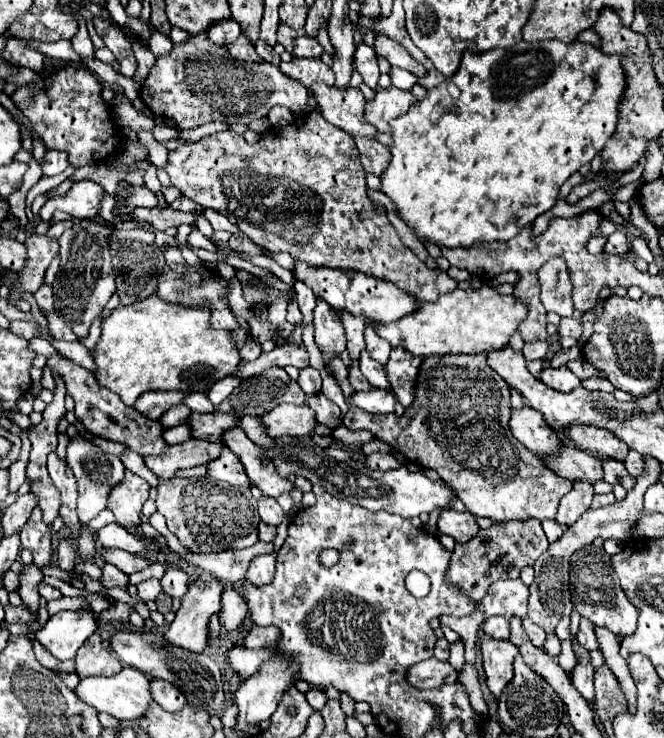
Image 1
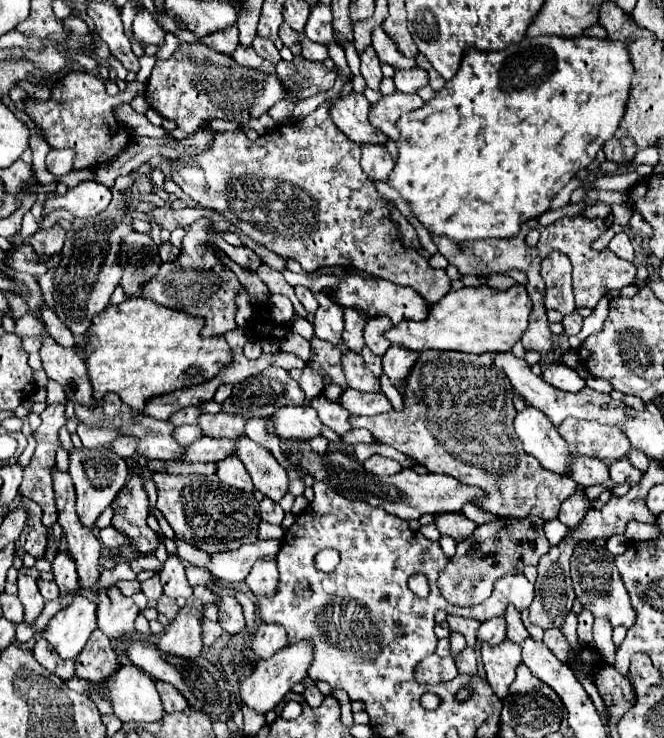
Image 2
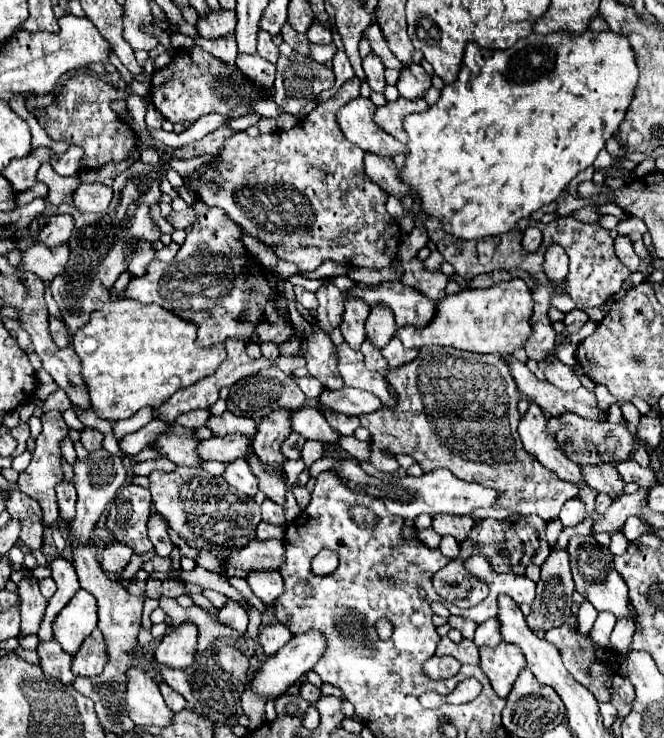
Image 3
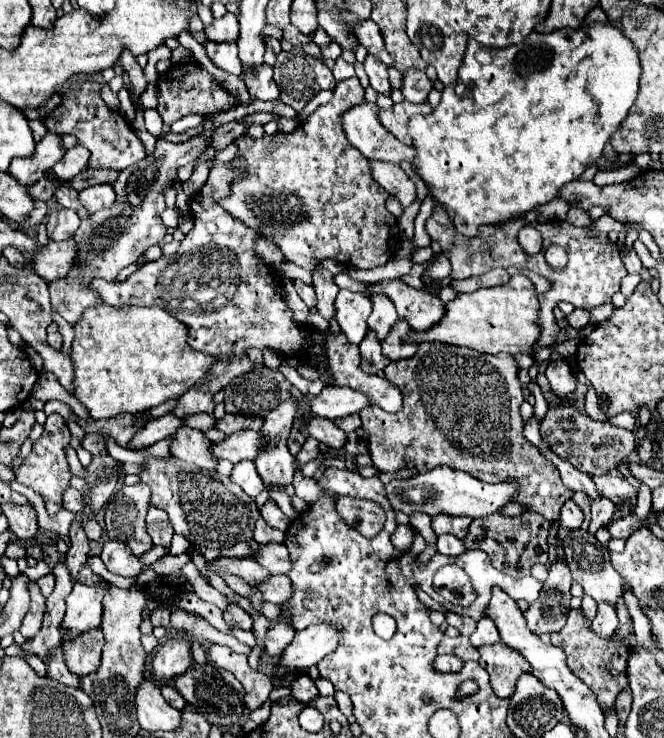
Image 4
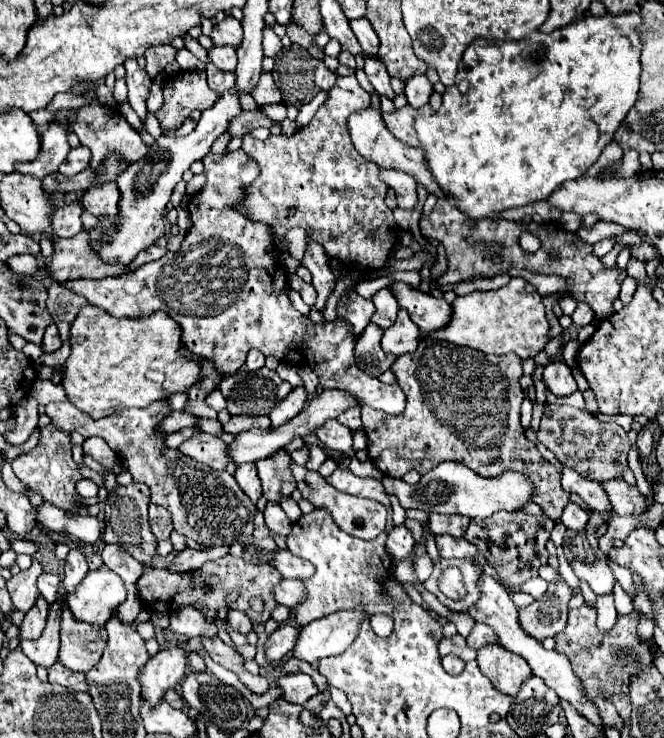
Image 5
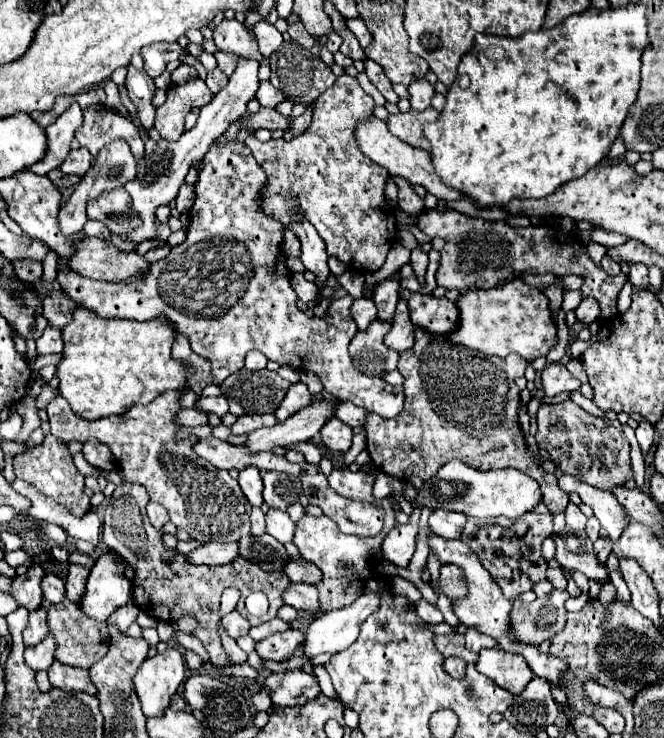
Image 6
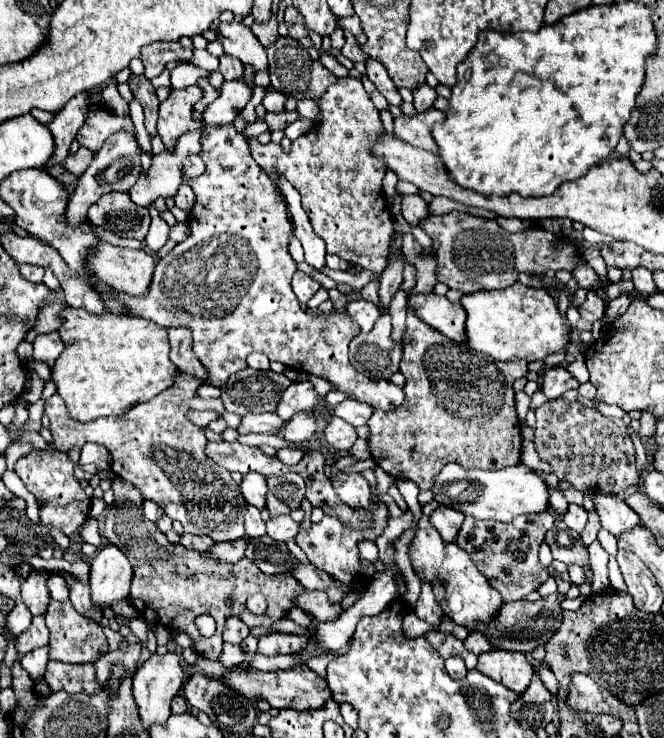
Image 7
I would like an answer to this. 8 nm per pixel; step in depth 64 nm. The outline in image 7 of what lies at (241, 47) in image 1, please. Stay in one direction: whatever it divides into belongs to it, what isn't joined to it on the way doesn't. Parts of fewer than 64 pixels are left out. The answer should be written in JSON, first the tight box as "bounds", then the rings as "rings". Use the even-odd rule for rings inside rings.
{"bounds":[262,90,286,114],"rings":[[[268,90],[266,96],[264,96],[264,100],[262,100],[262,104],[264,104],[264,108],[266,108],[268,112],[278,114],[278,112],[284,112],[286,96],[280,94],[280,92],[272,92],[272,90]]]}

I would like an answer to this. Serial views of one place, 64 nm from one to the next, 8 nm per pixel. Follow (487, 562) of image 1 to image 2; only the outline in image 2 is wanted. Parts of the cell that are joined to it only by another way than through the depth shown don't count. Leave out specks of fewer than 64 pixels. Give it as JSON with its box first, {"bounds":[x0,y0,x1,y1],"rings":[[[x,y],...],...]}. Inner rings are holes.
{"bounds":[438,516,550,607],"rings":[[[538,516],[510,518],[508,524],[506,524],[506,520],[488,522],[488,524],[484,524],[484,526],[478,526],[476,532],[474,532],[468,540],[464,540],[464,542],[460,542],[460,544],[456,546],[456,554],[450,558],[448,566],[446,566],[444,572],[440,572],[440,576],[438,576],[438,588],[440,588],[442,596],[444,596],[448,602],[452,602],[452,604],[461,607],[480,604],[490,597],[494,582],[496,582],[500,576],[504,576],[504,574],[508,574],[508,572],[514,572],[514,574],[516,574],[516,572],[522,572],[524,566],[528,566],[528,564],[534,564],[534,566],[536,566],[536,564],[540,562],[540,556],[544,556],[544,554],[548,552],[548,548],[550,548],[550,544],[548,544],[548,540],[546,540],[546,536],[544,536],[544,522],[542,522]]]}

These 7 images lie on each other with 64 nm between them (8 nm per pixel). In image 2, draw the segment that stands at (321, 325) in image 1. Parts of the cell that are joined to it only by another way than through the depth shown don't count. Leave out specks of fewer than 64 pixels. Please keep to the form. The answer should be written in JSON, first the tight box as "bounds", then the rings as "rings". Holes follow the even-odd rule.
{"bounds":[314,290,344,346],"rings":[[[320,290],[316,294],[316,300],[320,304],[320,308],[314,314],[314,334],[322,340],[332,342],[334,346],[340,342],[342,338],[342,330],[344,330],[344,308],[340,308],[340,304],[336,304],[336,300],[332,300],[330,290]]]}

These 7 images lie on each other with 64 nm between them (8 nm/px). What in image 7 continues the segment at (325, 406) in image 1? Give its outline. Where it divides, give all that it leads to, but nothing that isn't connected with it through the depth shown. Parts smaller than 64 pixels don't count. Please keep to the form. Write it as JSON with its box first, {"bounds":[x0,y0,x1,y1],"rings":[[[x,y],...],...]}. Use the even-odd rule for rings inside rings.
{"bounds":[334,398,374,428],"rings":[[[352,398],[344,400],[342,404],[338,404],[338,406],[334,408],[334,414],[336,414],[336,416],[340,416],[342,420],[350,422],[350,424],[356,426],[356,428],[358,428],[358,426],[364,426],[364,424],[370,420],[372,412],[374,412],[374,408],[372,408],[370,404],[364,404],[364,402],[360,402],[360,400],[352,400]]]}

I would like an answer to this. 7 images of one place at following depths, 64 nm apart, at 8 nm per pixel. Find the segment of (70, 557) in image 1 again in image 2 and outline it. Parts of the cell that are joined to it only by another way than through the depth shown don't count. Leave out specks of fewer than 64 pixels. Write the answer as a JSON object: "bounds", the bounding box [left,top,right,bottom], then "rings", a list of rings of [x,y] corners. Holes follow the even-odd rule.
{"bounds":[52,552,80,598],"rings":[[[58,552],[56,554],[56,558],[52,562],[52,574],[54,574],[54,582],[60,588],[60,598],[72,596],[72,592],[80,590],[76,564],[74,564],[74,560],[66,552]]]}

